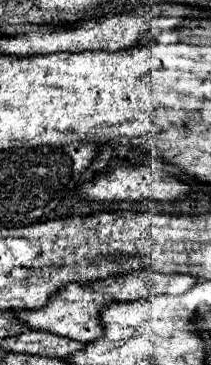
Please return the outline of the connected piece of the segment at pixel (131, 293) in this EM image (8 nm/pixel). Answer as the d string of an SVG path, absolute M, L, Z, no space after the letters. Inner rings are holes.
M136 272L132 274L122 274L122 276L114 276L114 278L106 278L100 282L90 282L88 286L78 284L78 282L70 282L66 288L58 290L56 294L52 294L46 302L46 306L38 308L38 310L16 310L16 318L20 322L26 322L26 326L30 330L38 330L38 332L50 332L50 334L58 334L70 340L78 340L78 342L92 342L96 338L102 336L102 324L100 324L100 310L116 300L128 302L128 300L136 300Z

